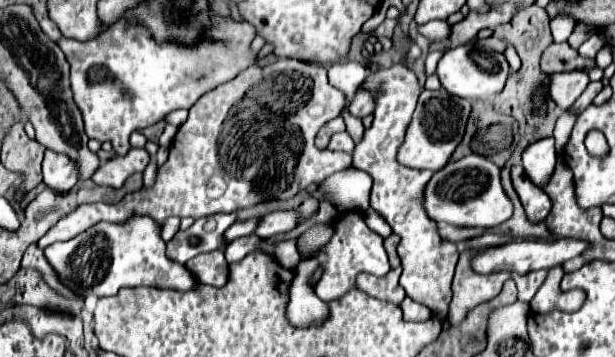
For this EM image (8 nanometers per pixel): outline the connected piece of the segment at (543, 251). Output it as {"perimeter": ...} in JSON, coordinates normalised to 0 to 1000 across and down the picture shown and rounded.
{"perimeter":[[[909,667],[909,672],[847,672],[847,678],[831,678],[821,689],[808,689],[808,695],[792,695],[789,706],[779,706],[769,728],[769,751],[772,762],[844,762],[844,768],[857,768],[867,756],[883,756],[883,751],[902,751],[902,745],[915,745],[922,728],[945,717],[961,683],[951,672],[938,672],[938,667]]]}

